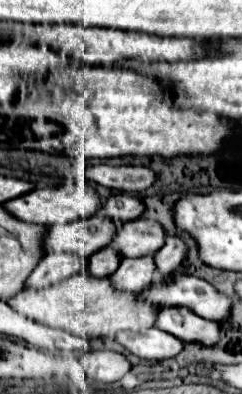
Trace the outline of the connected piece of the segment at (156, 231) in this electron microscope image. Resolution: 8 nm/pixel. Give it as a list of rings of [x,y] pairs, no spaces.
[[[133,219],[117,229],[111,243],[123,257],[153,255],[165,245],[165,227],[151,219]]]

